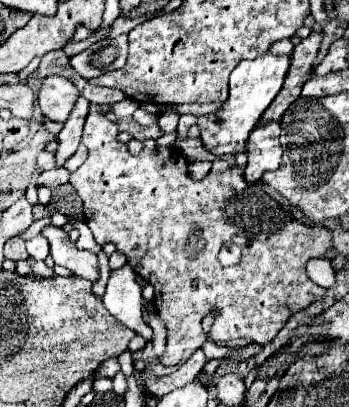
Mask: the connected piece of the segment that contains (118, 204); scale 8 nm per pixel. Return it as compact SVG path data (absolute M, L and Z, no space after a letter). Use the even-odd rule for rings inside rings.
M101 105L89 107L83 131L83 145L89 149L89 157L71 173L71 185L83 199L85 221L95 241L101 245L115 243L117 251L127 255L135 273L155 287L155 309L167 325L167 347L159 355L161 365L185 363L207 339L213 343L247 339L249 343L267 345L293 313L325 297L327 289L307 277L305 265L309 259L321 259L333 247L333 235L327 227L299 223L263 191L261 183L247 183L235 161L217 159L205 179L193 181L187 173L185 155L175 147L145 149L139 155L131 155L127 145L117 139L117 125L99 109ZM213 307L219 315L209 335L205 335L201 321Z

